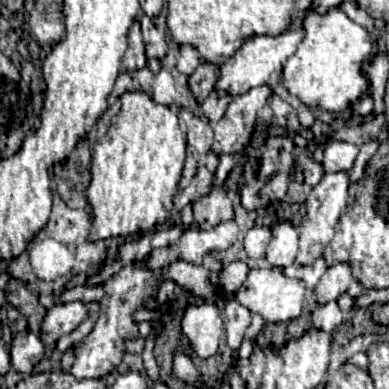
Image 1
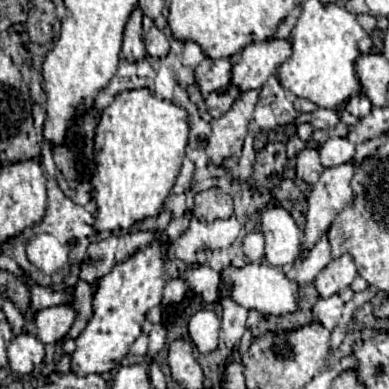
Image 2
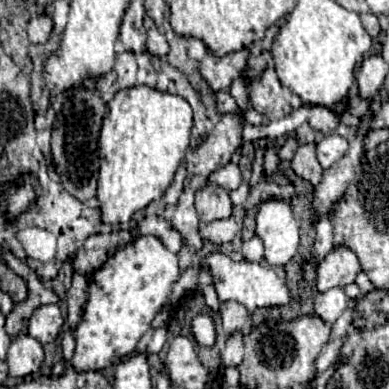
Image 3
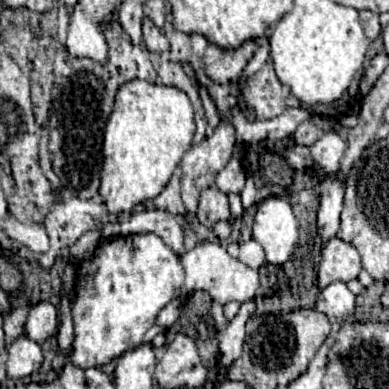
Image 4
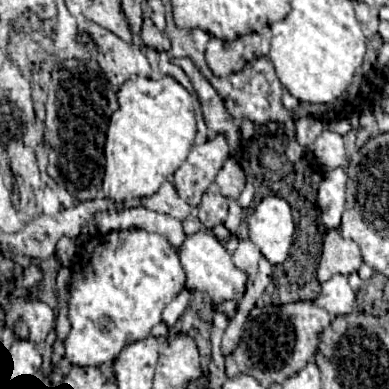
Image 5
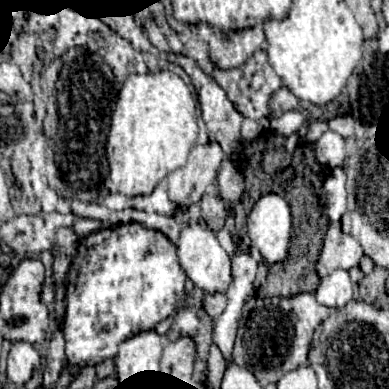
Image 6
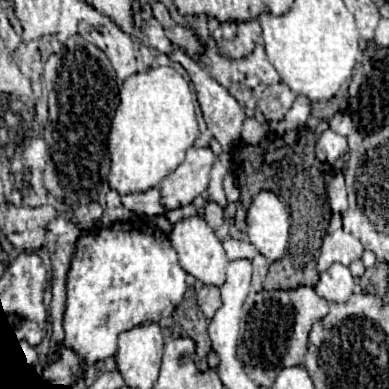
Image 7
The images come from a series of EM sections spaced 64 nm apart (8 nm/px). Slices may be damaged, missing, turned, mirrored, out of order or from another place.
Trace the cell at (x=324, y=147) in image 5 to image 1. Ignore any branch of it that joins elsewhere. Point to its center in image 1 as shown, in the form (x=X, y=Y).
(x=339, y=156)

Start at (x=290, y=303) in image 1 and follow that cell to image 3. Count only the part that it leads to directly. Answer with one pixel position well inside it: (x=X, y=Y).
(x=254, y=285)

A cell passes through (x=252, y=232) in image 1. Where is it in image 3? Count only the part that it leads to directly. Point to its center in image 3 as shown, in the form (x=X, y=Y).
(x=253, y=250)

